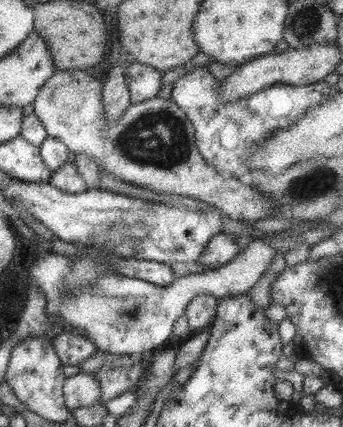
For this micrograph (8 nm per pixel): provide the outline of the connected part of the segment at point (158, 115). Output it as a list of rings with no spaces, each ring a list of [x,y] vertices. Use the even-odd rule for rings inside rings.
[[[74,69],[72,71],[56,70],[54,73],[46,80],[46,83],[42,84],[40,87],[36,100],[34,104],[34,114],[38,117],[38,120],[42,122],[42,126],[46,129],[48,137],[53,139],[58,139],[61,143],[66,145],[70,152],[77,154],[84,154],[91,157],[92,161],[99,166],[100,169],[104,169],[112,177],[117,178],[121,182],[128,185],[140,186],[148,188],[154,191],[159,191],[159,193],[174,193],[174,195],[183,195],[192,197],[193,199],[200,199],[200,201],[206,201],[211,205],[216,206],[218,209],[222,210],[228,218],[234,221],[243,221],[245,224],[254,225],[259,219],[264,219],[265,217],[273,217],[271,211],[273,211],[273,203],[269,200],[268,195],[263,194],[260,190],[257,190],[254,186],[251,186],[244,178],[232,178],[218,173],[203,157],[198,147],[196,146],[196,131],[194,130],[193,123],[188,120],[188,116],[184,114],[184,111],[177,107],[176,103],[168,99],[160,99],[158,96],[153,99],[148,99],[143,103],[136,103],[130,105],[122,119],[118,122],[108,123],[106,120],[106,114],[104,114],[104,101],[103,101],[103,86],[100,81],[96,80],[91,76],[91,72],[87,70]]]

